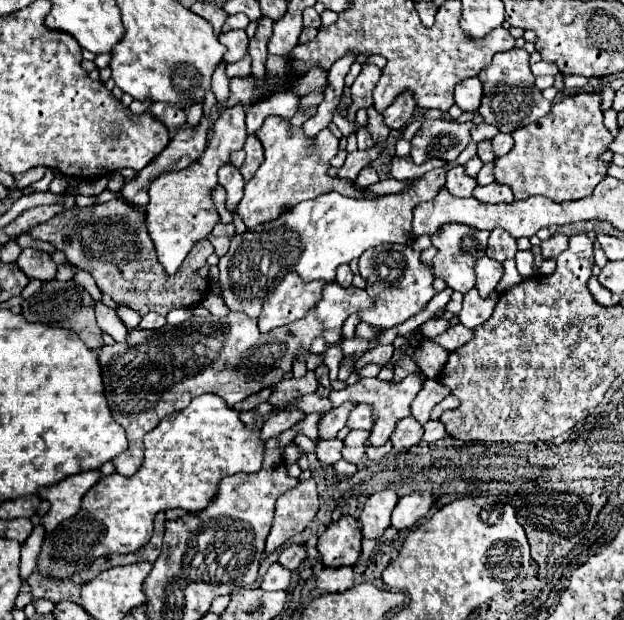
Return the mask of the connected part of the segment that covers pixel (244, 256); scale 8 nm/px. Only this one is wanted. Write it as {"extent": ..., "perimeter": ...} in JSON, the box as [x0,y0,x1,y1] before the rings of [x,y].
{"extent":[218,168,446,318],"perimeter":[[[442,168],[432,170],[418,178],[408,192],[386,194],[374,200],[346,198],[328,192],[314,200],[300,202],[278,220],[232,236],[230,250],[218,262],[218,284],[224,304],[228,310],[238,310],[250,318],[258,318],[264,298],[268,298],[286,272],[296,272],[304,282],[332,282],[340,264],[350,264],[350,260],[360,258],[368,248],[384,242],[410,244],[412,238],[408,236],[408,230],[412,228],[412,208],[436,196],[446,182],[444,174]]]}

